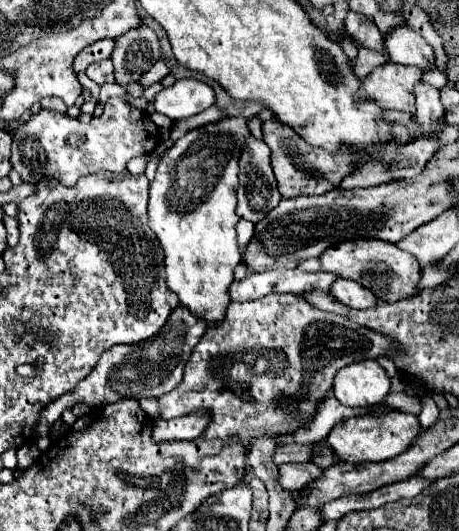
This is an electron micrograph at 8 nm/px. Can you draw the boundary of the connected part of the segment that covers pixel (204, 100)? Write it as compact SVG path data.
M184 78L158 92L152 104L156 112L178 120L210 108L214 104L214 92L208 84L196 78Z

